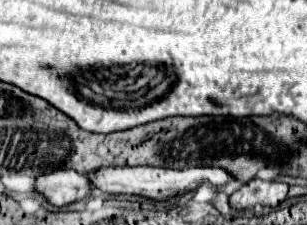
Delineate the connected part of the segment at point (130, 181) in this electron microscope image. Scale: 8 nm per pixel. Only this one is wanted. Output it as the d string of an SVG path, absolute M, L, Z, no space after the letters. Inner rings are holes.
M101 167L91 177L91 185L95 191L101 193L125 193L125 195L141 195L155 201L165 201L177 195L183 195L187 191L193 191L199 183L213 183L223 185L229 183L231 175L223 173L223 169L215 167L195 167L195 169L163 169L163 167Z

